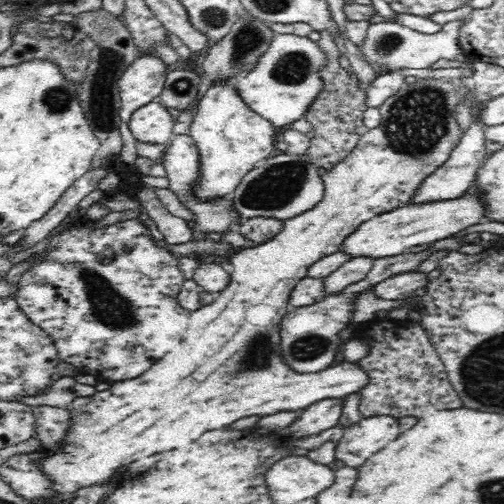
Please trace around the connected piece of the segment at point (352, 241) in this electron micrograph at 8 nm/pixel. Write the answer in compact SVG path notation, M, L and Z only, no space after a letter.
M470 189L462 197L455 200L442 200L427 204L410 204L382 215L374 216L365 223L356 227L342 242L340 251L356 258L367 256L371 259L396 256L406 252L408 248L420 245L430 245L437 241L453 236L460 230L473 224L482 223L484 220L484 206L478 198L480 194L476 189Z

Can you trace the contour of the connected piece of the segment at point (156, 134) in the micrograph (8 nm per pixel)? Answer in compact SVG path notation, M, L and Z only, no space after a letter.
M159 99L137 108L130 117L129 129L136 140L168 144L174 137L174 118Z

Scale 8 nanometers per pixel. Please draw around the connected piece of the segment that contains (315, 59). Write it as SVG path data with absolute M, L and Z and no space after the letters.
M278 33L258 64L247 74L234 79L238 96L242 97L250 110L269 120L279 130L283 129L302 119L322 90L319 70L326 59L323 49L309 37Z

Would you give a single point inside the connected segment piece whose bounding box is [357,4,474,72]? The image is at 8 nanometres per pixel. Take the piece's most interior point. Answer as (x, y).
(389, 46)

